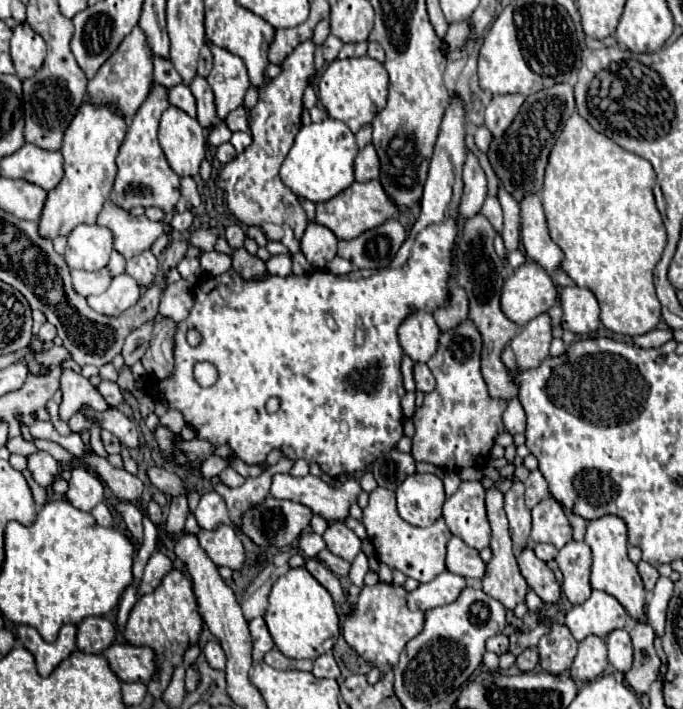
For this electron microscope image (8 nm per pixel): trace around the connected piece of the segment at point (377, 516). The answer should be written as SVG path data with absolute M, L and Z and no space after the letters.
M375 488L369 494L369 504L363 508L363 526L367 530L367 538L375 546L379 562L387 564L389 568L401 570L407 578L415 578L419 582L429 582L437 574L445 570L445 550L447 550L447 538L451 538L451 532L447 530L447 524L443 518L433 522L427 528L411 526L405 522L397 508L395 508L395 492L387 488Z

